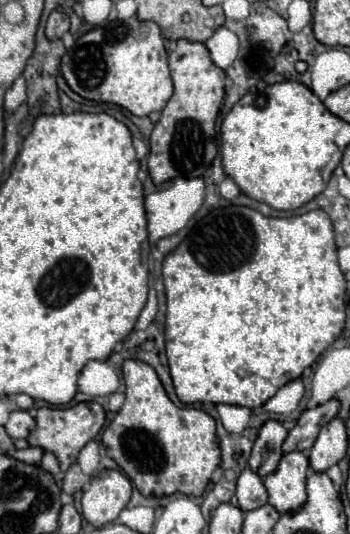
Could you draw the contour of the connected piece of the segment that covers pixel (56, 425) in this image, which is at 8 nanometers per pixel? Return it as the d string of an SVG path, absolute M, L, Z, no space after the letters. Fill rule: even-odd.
M78 403L74 407L68 409L50 409L50 407L40 407L36 413L36 429L28 435L28 443L30 447L40 445L44 451L50 451L58 457L60 461L60 469L68 469L68 465L72 465L76 461L76 455L80 453L80 449L92 441L98 431L104 427L106 423L106 415L104 409L98 403Z

